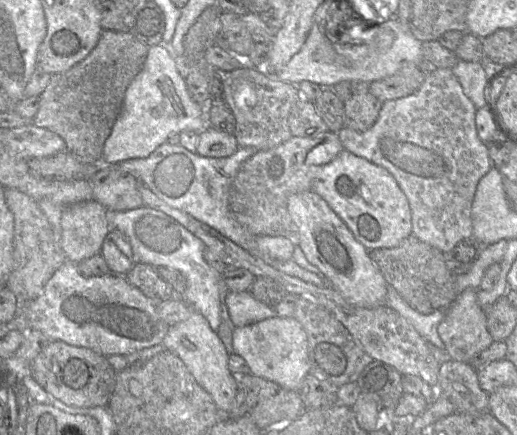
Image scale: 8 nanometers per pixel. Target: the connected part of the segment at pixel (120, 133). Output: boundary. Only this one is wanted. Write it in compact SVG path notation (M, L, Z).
M149 46L146 60L140 72L128 86L121 111L107 138L102 163L118 165L132 158L145 158L170 134L194 131L197 134L210 128L206 106L195 102L190 96L184 76L178 68L178 59L169 46Z

